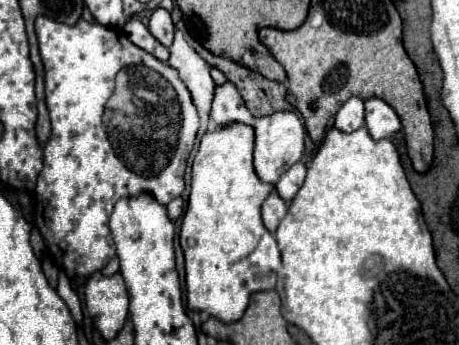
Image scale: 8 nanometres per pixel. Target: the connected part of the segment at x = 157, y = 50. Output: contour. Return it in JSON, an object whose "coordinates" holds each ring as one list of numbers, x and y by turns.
{"coordinates":[[129,18,129,22,125,24,125,34,129,34,129,40,143,48,145,52,153,54,155,58,159,58,161,62,167,62,169,60,169,48,165,48,161,42,157,42,153,38,153,34,147,30,147,26,141,22,141,20,135,20,135,18]]}

